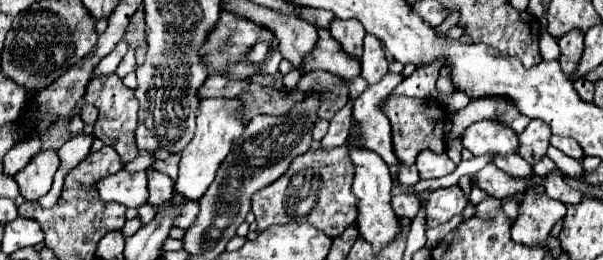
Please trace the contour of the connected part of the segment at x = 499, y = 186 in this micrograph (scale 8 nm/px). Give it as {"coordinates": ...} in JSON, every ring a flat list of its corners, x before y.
{"coordinates":[[488,163,482,171,478,171,472,181,480,183,480,189,486,191,488,195,502,199,506,195,514,195,514,193,522,193,528,187,536,187,536,185,544,185,546,183,546,175,532,175,530,179,518,179,512,177,504,171,500,171,494,163]]}

